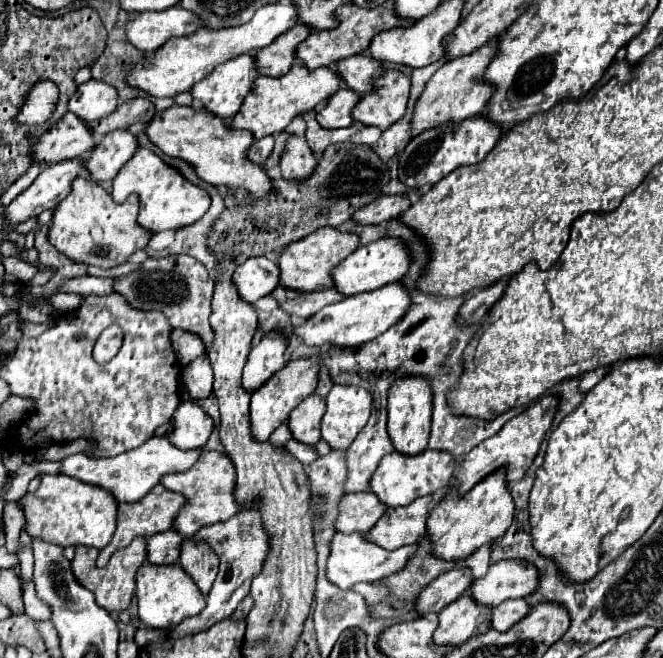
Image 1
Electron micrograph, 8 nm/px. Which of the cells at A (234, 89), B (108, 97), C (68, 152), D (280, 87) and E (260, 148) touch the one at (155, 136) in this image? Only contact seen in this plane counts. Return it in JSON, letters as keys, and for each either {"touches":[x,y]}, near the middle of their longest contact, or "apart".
{"A":{"touches":[209,112]},"B":"apart","C":"apart","D":{"touches":[243,129]},"E":{"touches":[247,156]}}

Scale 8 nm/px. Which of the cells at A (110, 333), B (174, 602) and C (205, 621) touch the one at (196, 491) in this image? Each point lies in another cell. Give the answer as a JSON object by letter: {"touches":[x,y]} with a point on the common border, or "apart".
{"A":"apart","B":"apart","C":{"touches":[217,521]}}

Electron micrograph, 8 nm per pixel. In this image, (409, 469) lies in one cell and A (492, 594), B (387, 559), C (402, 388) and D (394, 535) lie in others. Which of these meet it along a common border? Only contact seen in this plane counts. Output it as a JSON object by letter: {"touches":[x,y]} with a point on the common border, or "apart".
{"A":"apart","B":"apart","C":{"touches":[410,455]},"D":{"touches":[411,502]}}

